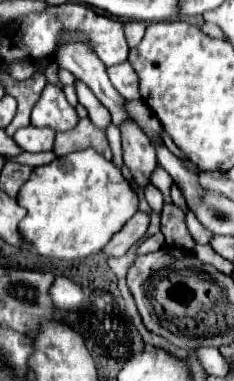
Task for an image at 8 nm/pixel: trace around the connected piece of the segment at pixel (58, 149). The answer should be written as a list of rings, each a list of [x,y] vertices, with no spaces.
[[[88,117],[86,119],[80,119],[80,123],[74,129],[64,131],[64,133],[56,133],[54,153],[58,157],[62,157],[66,153],[72,153],[72,151],[88,149],[88,147],[94,149],[94,151],[98,151],[106,159],[112,159],[110,145],[108,145],[108,139],[106,139],[104,131],[102,129],[96,129]]]

